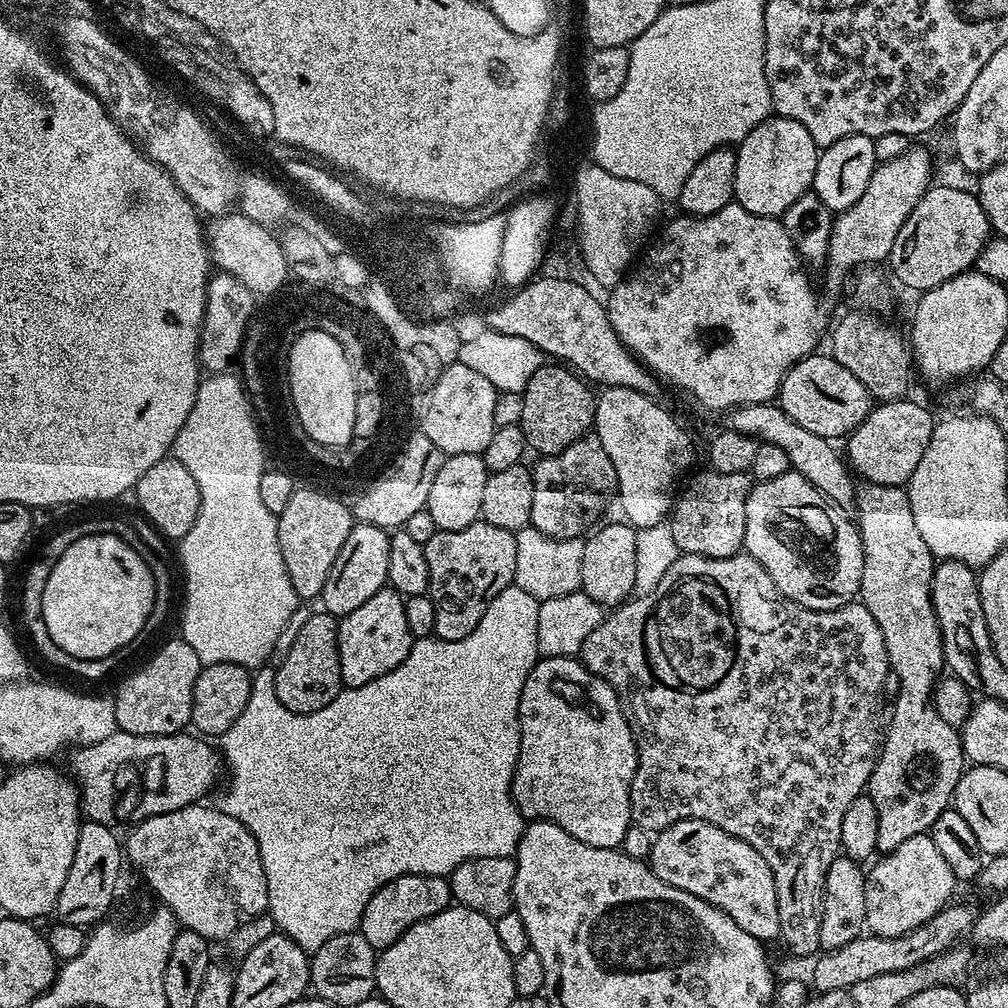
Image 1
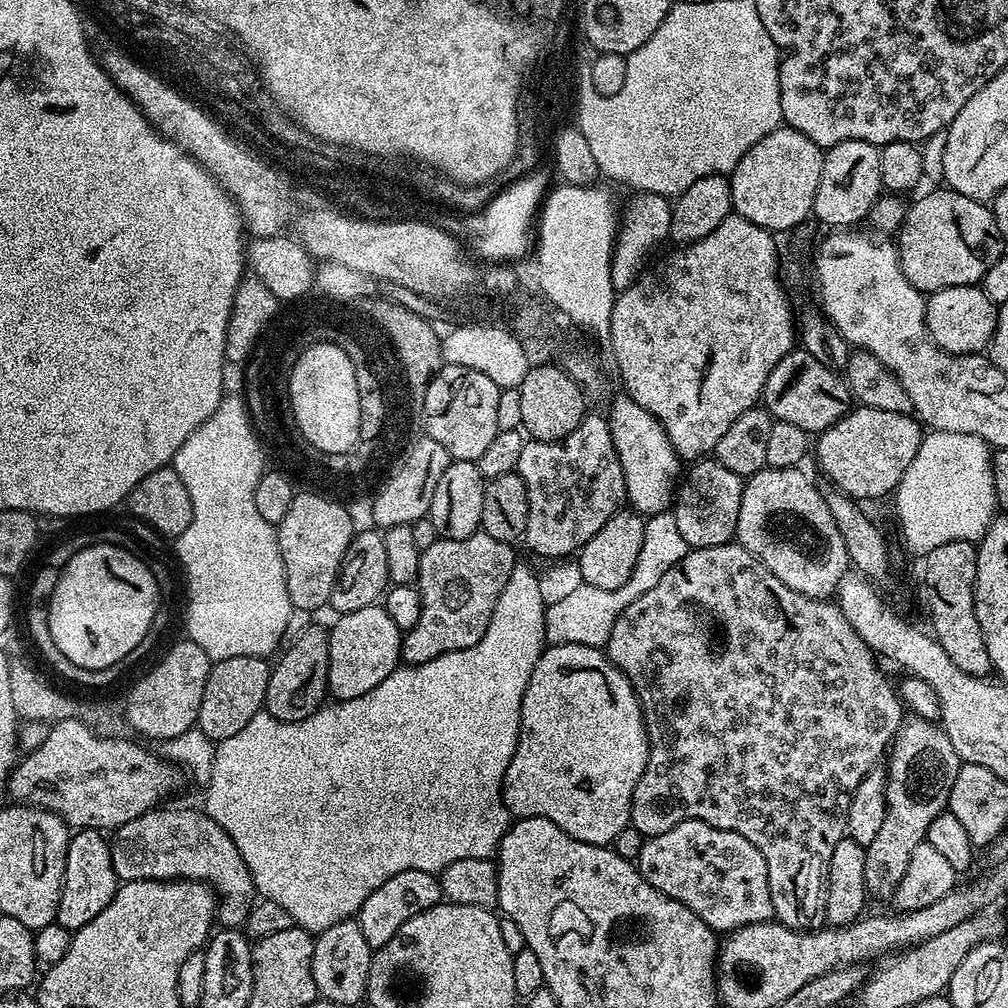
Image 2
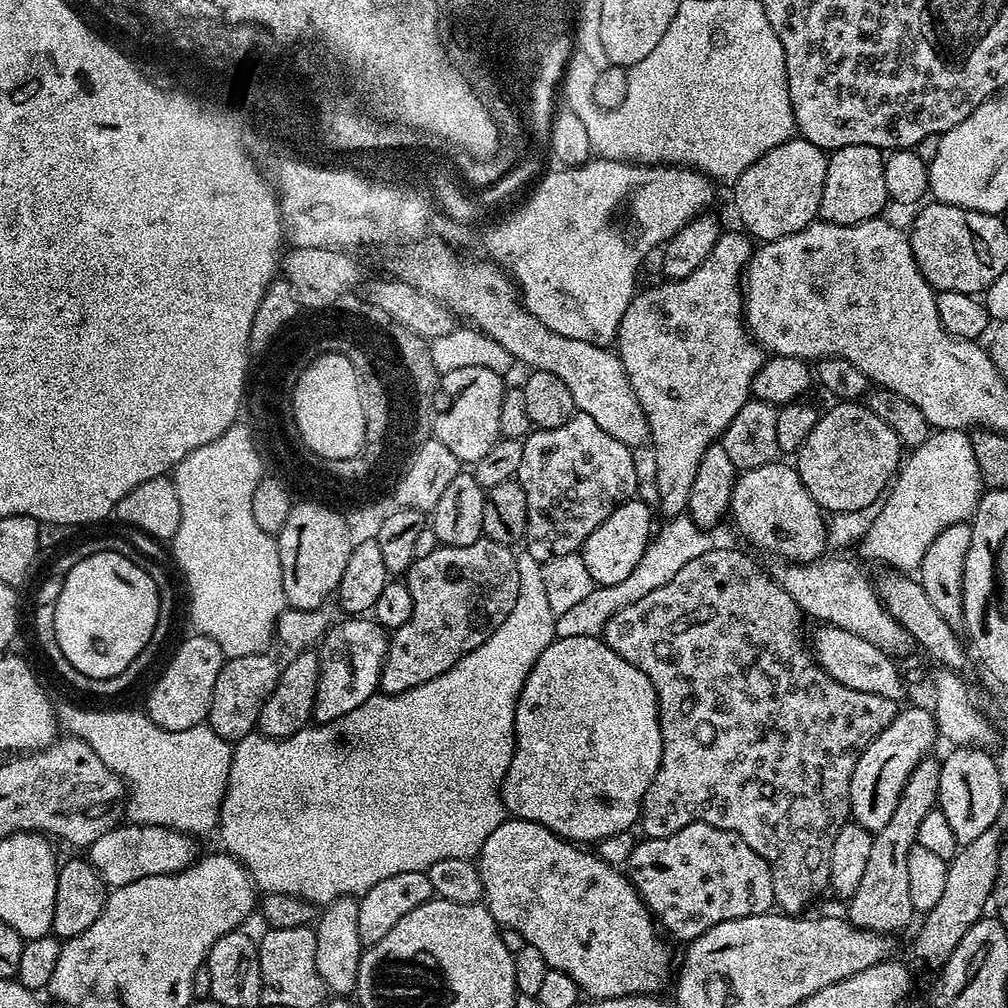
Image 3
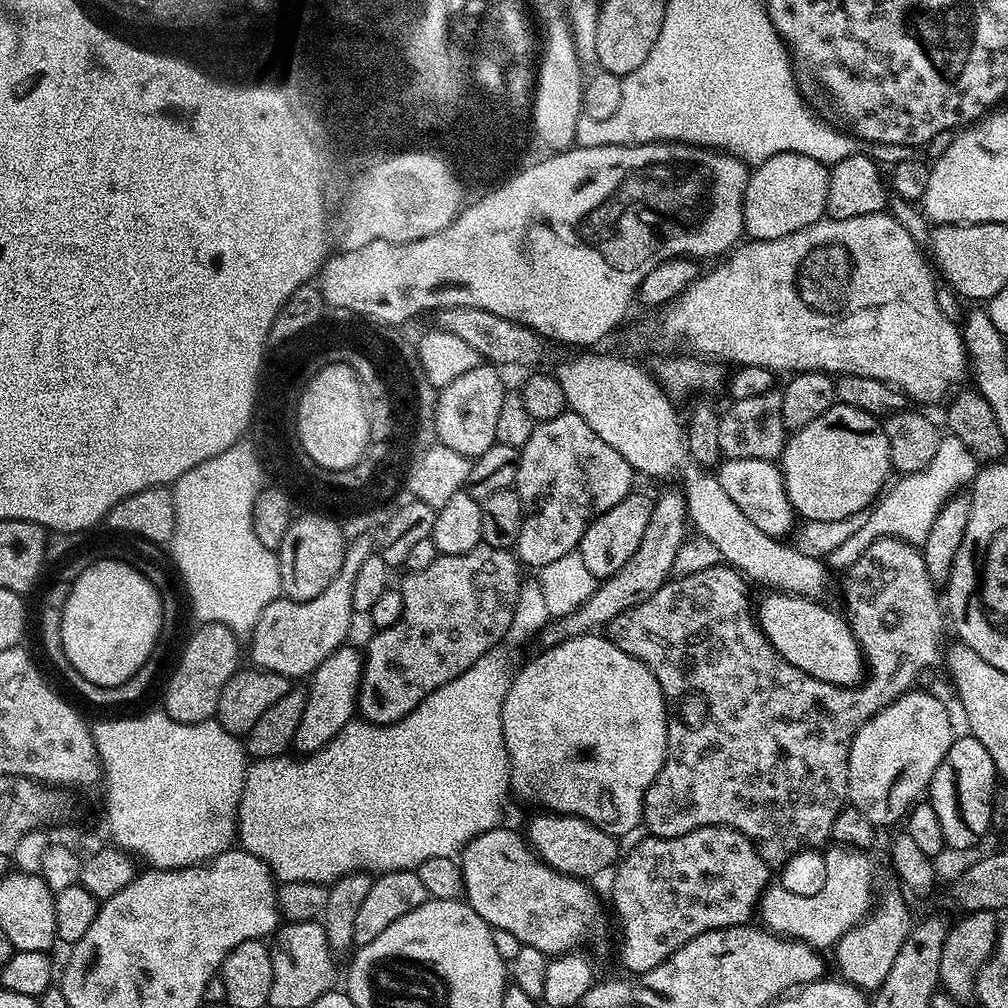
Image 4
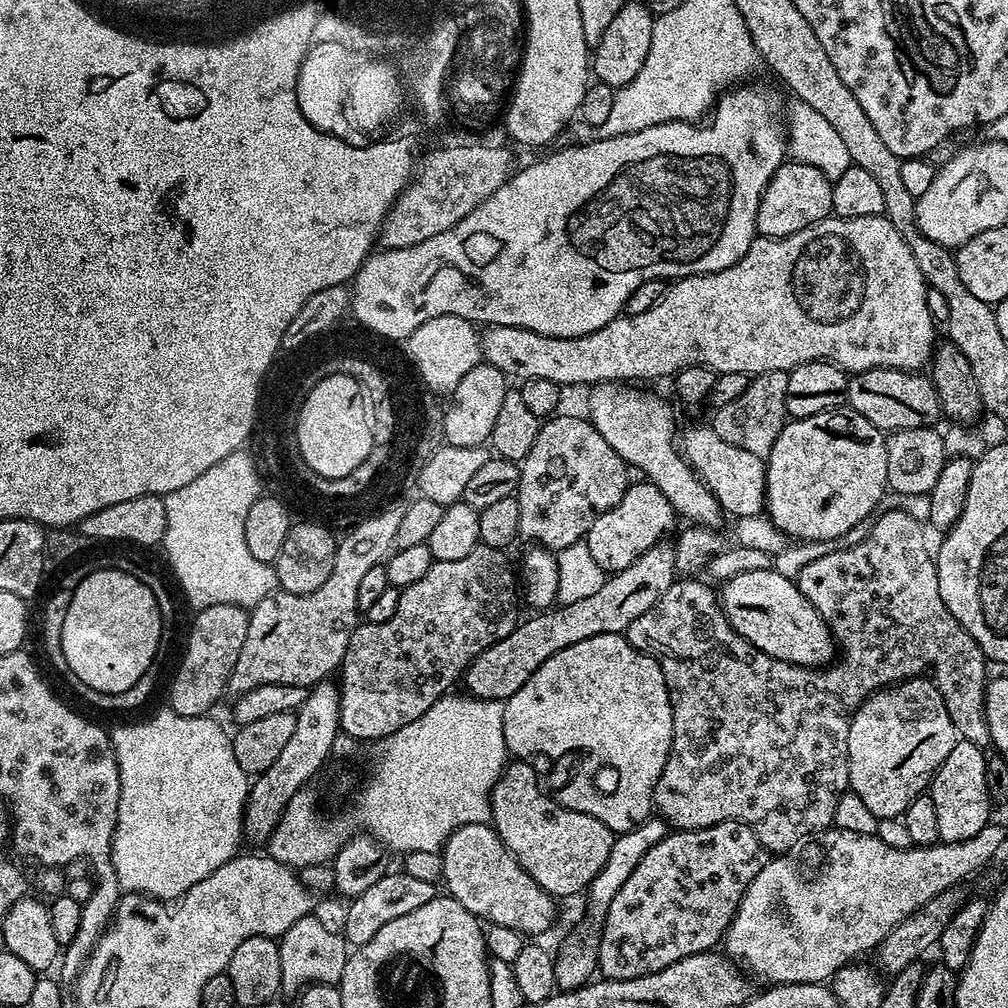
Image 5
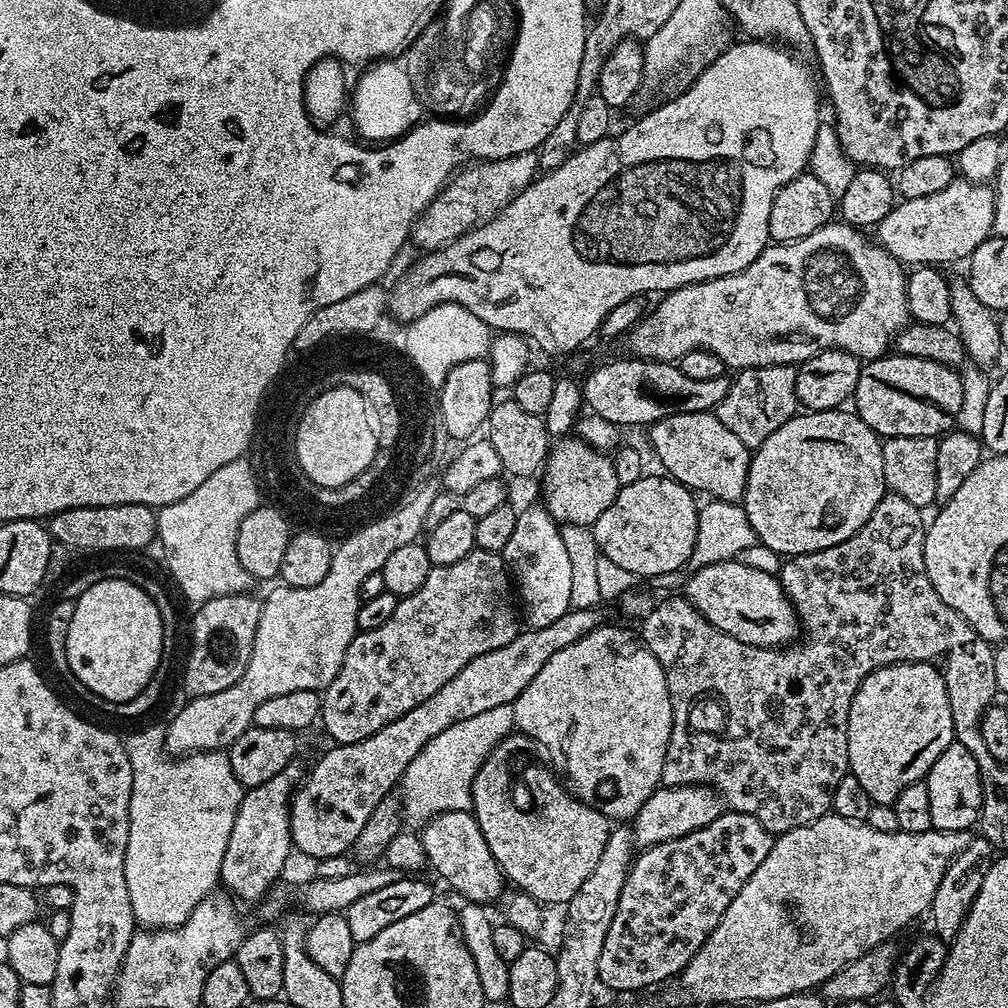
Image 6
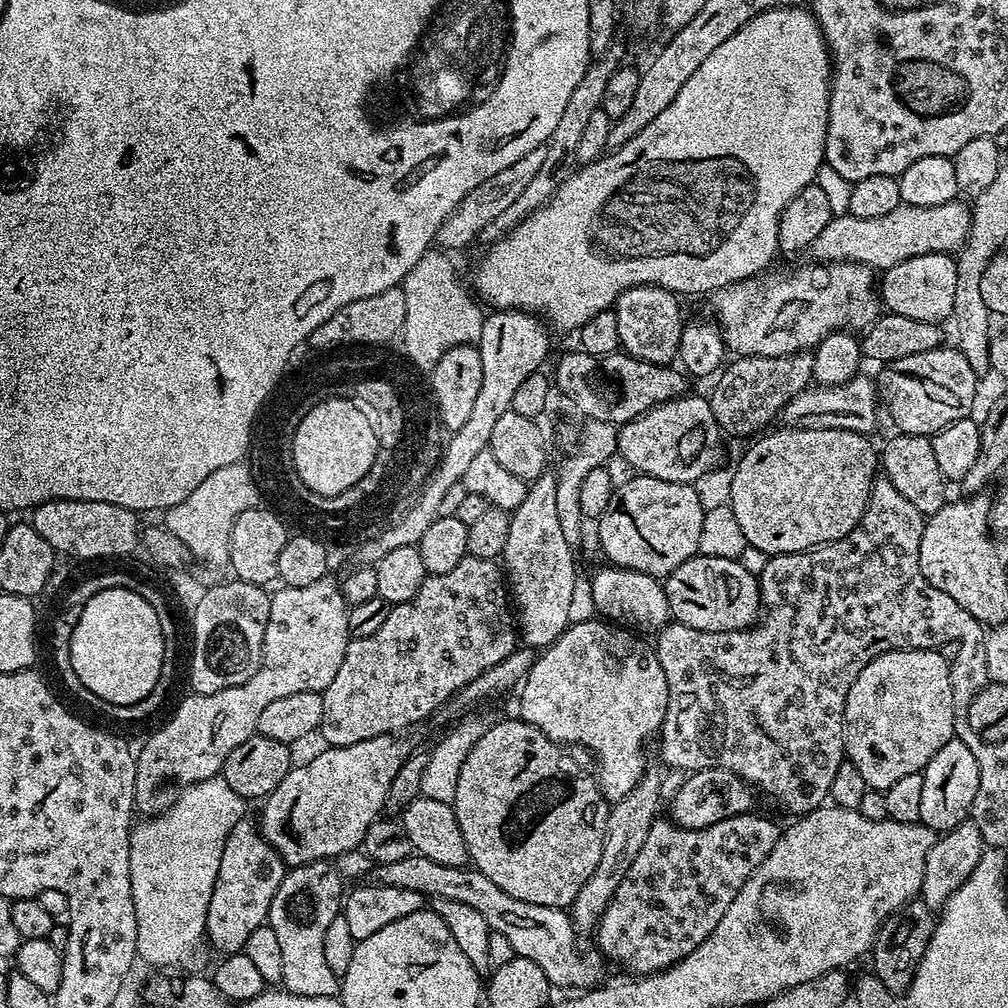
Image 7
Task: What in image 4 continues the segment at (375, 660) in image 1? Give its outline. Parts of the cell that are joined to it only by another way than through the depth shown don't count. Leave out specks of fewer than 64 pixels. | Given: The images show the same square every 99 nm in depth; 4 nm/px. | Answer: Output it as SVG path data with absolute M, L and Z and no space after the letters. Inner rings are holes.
M341 646L313 670L306 684L306 710L302 710L302 722L292 739L292 748L297 753L319 752L342 726L357 715L356 695L360 693L360 679L364 669L364 657L361 649Z

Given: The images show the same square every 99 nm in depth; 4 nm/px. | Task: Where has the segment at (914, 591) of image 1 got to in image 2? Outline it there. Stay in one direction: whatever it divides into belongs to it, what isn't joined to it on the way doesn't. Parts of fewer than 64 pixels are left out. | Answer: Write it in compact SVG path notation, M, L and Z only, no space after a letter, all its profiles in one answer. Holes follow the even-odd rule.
M908 718L900 725L890 751L886 756L884 801L886 814L882 818L882 830L878 830L874 842L866 845L866 893L884 900L895 897L898 882L910 864L910 854L925 843L930 822L938 818L948 807L950 790L962 761L950 746L943 727L931 720Z

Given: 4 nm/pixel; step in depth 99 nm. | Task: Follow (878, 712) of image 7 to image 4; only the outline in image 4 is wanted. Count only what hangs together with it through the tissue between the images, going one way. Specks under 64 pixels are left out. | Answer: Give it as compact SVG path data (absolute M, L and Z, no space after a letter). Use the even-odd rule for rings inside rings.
M918 690L899 696L854 734L848 759L848 804L862 810L877 829L901 823L920 795L929 791L934 770L946 758L953 739L948 708L938 697Z

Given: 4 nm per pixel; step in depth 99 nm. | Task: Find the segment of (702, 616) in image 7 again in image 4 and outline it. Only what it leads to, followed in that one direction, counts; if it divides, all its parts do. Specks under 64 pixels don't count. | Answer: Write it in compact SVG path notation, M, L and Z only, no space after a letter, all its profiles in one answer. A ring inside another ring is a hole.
M769 591L760 600L755 617L765 638L774 650L794 667L811 678L832 683L842 688L854 688L866 679L863 650L856 641L851 627L839 611L820 604L819 599L806 596L789 596L787 592Z

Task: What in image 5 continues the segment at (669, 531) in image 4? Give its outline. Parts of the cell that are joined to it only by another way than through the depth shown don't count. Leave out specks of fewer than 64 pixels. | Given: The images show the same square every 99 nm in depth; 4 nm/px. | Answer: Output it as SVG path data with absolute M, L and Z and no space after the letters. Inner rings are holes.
M661 542L630 562L626 570L611 573L594 594L569 605L537 611L529 620L521 619L506 638L482 650L482 654L475 656L468 665L462 677L462 684L468 687L465 688L467 695L477 696L480 700L509 700L514 690L522 690L522 686L526 686L526 678L530 678L546 658L558 654L558 650L566 650L566 646L574 646L574 642L583 642L598 634L627 633L630 622L646 614L646 610L650 610L650 606L670 590L677 578L675 547Z

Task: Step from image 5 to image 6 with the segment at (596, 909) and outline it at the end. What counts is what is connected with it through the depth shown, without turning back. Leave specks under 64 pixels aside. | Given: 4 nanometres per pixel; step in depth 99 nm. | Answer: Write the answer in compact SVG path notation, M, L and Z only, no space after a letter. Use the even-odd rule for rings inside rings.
M683 784L673 788L663 786L654 790L646 802L642 802L642 810L631 819L632 842L637 849L653 848L662 842L670 842L674 838L682 838L694 830L702 830L702 826L710 826L714 818L722 811L722 801L707 784Z

